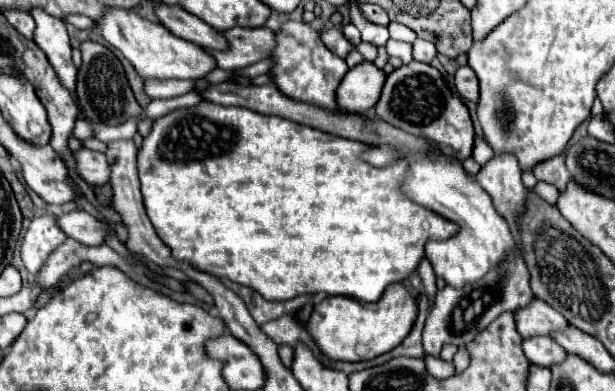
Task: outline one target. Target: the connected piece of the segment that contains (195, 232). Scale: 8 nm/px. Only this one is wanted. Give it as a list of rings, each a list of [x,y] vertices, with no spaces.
[[[201,103],[197,107],[175,109],[173,113],[155,119],[153,131],[149,137],[143,139],[143,147],[139,149],[139,179],[141,179],[141,193],[145,201],[147,215],[157,229],[157,235],[163,239],[165,245],[171,247],[173,257],[185,259],[195,263],[201,271],[213,273],[217,277],[229,277],[235,283],[253,287],[265,299],[283,301],[293,299],[303,293],[317,293],[323,291],[327,295],[343,295],[353,297],[357,301],[375,303],[383,297],[385,289],[393,283],[405,283],[411,273],[417,271],[419,263],[425,257],[425,243],[431,239],[447,239],[457,233],[457,225],[449,219],[423,209],[409,197],[405,197],[401,189],[401,179],[409,171],[409,163],[405,159],[395,159],[387,167],[373,167],[365,163],[359,155],[369,149],[363,141],[353,141],[345,137],[337,137],[277,115],[263,115],[253,113],[241,107],[223,107],[217,103]]]

